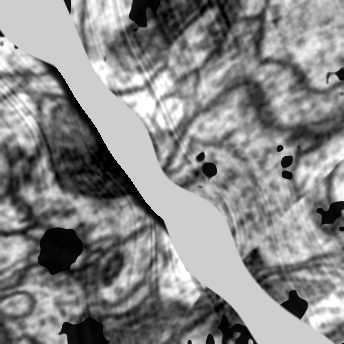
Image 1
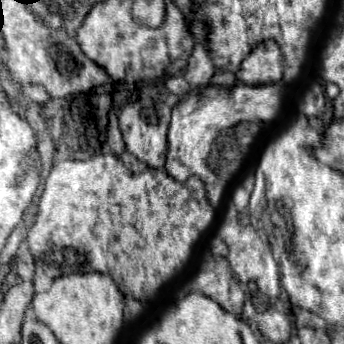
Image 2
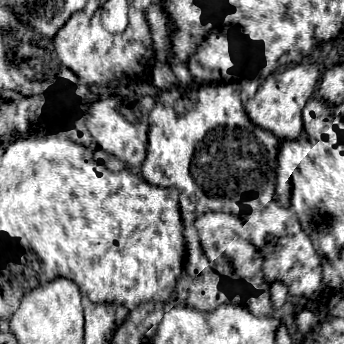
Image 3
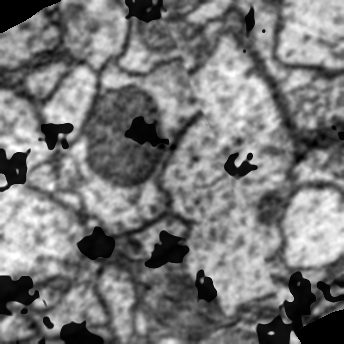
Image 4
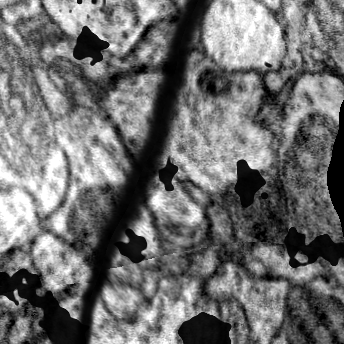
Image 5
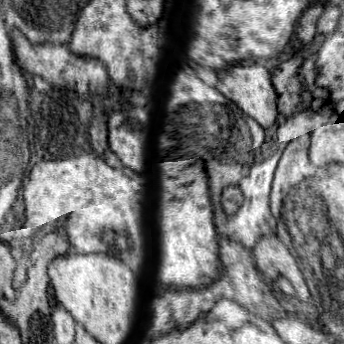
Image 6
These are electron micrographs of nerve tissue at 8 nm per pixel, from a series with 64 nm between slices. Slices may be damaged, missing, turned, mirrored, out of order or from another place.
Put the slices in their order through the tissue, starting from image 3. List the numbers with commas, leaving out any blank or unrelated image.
3, 2, 1, 6, 5, 4

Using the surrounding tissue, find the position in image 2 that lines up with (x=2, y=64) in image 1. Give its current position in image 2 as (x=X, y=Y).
(x=331, y=124)

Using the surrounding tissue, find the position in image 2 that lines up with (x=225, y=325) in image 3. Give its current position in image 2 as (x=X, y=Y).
(x=190, y=316)

